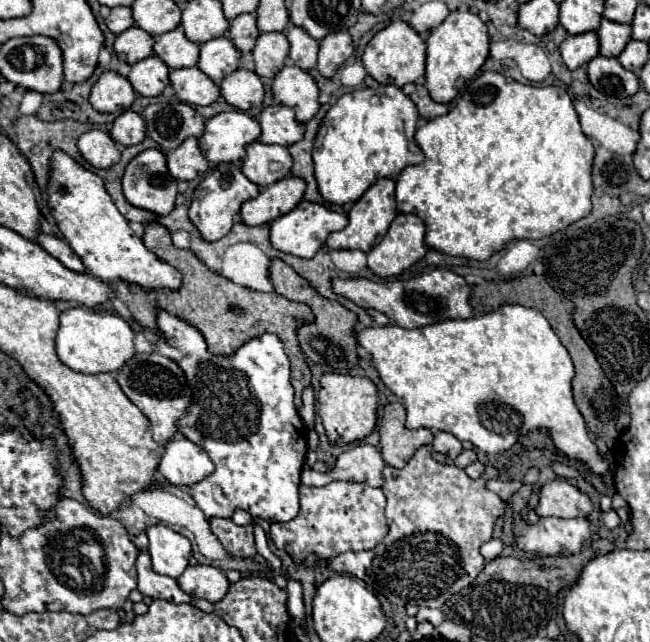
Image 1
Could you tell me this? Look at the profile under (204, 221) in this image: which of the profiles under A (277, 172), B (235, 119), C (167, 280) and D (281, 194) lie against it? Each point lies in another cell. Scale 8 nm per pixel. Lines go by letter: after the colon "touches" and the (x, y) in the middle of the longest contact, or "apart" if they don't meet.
A: touches (247, 176)
B: touches (227, 161)
C: apart
D: touches (248, 200)

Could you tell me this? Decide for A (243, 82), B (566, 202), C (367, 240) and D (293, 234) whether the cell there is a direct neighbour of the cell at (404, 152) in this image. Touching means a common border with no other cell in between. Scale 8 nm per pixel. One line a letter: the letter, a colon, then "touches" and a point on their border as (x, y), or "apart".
A: apart
B: touches (419, 148)
C: touches (370, 186)
D: touches (331, 205)

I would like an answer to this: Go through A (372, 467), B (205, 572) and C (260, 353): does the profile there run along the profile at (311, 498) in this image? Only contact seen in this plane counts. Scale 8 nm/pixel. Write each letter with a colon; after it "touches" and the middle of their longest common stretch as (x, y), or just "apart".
A: touches (343, 480)
B: apart
C: touches (297, 513)

